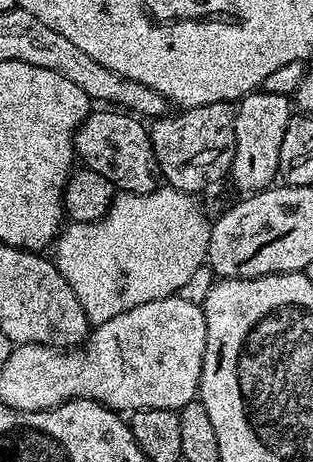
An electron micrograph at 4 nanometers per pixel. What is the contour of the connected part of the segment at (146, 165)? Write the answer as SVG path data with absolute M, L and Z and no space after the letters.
M95 109L75 131L75 154L81 160L82 166L105 177L116 192L128 195L148 195L161 183L157 157L151 148L150 130L138 122L142 123L134 114L124 113L119 109Z

